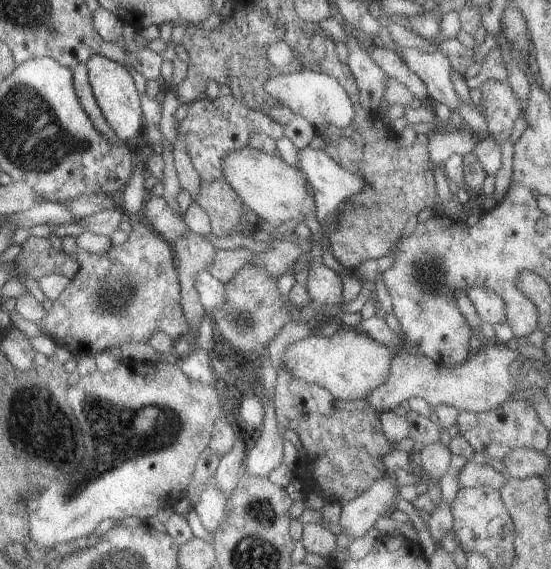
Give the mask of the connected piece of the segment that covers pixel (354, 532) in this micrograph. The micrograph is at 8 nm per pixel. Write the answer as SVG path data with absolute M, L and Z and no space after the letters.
M387 474L377 477L362 493L341 506L341 516L333 529L351 539L361 537L381 514L388 509L395 510L395 501L399 497L396 491L397 486L391 483Z

